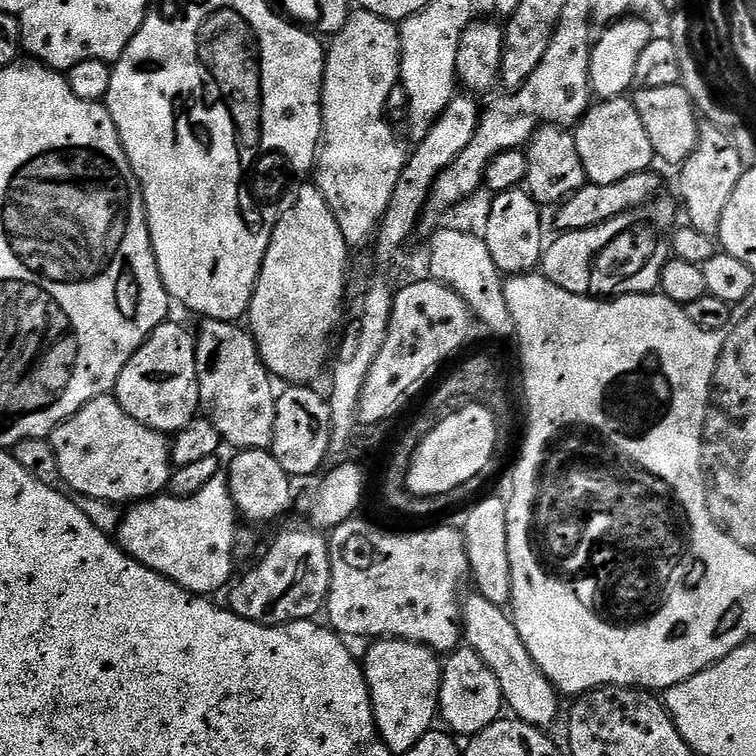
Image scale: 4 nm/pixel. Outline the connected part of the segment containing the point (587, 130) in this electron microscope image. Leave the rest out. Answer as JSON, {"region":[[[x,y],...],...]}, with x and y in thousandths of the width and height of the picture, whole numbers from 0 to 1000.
{"region":[[[825,127],[784,136],[761,165],[759,179],[765,209],[770,209],[770,220],[782,242],[823,241],[823,235],[833,235],[833,230],[856,228],[864,221],[860,177],[854,177],[854,167],[849,167],[849,156],[844,156],[844,146],[835,131]]]}

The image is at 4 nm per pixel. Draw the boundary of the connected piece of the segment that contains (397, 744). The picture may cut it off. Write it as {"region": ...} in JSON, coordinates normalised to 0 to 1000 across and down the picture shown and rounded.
{"region":[[[503,844],[487,857],[481,873],[479,868],[479,882],[481,896],[487,903],[487,917],[492,925],[492,943],[500,971],[505,981],[521,997],[538,997],[548,981],[553,981],[565,968],[573,967],[574,955],[579,952],[581,913],[585,873],[570,857],[549,852],[541,847],[521,847],[517,844]]]}

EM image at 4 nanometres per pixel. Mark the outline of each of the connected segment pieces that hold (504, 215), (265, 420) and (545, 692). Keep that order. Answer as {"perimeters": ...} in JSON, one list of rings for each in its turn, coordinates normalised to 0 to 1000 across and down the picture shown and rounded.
{"perimeters":[[[[692,247],[657,254],[649,263],[651,271],[646,275],[638,311],[653,352],[659,352],[668,366],[702,361],[708,356],[704,353],[716,348],[722,327],[720,302],[714,298],[716,271]]],[[[266,422],[263,427],[265,435],[258,435],[257,446],[265,545],[280,560],[283,569],[288,569],[292,583],[300,591],[303,587],[307,595],[353,594],[360,586],[366,520],[360,519],[361,499],[344,476],[344,464],[339,462],[339,451],[333,448],[332,438],[306,423]]],[[[632,786],[623,787],[615,794],[612,790],[608,799],[612,851],[630,861],[638,876],[652,889],[663,909],[665,930],[672,942],[677,940],[673,943],[681,951],[705,958],[716,966],[729,964],[730,951],[741,942],[742,922],[735,910],[701,870],[676,813],[663,800],[643,796],[643,791]]]]}

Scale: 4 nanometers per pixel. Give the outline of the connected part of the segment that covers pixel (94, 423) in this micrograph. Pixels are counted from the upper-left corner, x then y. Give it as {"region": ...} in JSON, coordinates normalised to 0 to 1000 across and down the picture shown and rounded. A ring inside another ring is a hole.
{"region":[[[148,521],[114,532],[114,537],[103,542],[103,548],[83,556],[69,570],[66,586],[71,606],[77,608],[79,634],[91,647],[119,659],[139,661],[152,669],[164,669],[171,664],[184,664],[213,655],[221,647],[222,634],[228,631],[230,623],[225,612],[224,578],[218,573],[198,569],[188,563],[188,558],[172,553],[172,548],[161,542],[161,537]]]}

